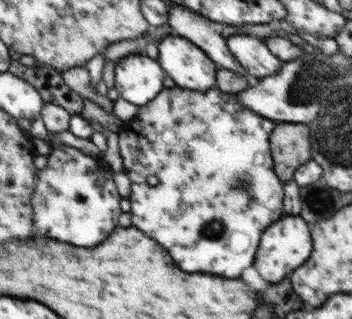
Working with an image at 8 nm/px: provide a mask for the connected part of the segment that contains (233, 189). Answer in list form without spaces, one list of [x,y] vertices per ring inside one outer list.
[[[179,86],[166,88],[156,99],[139,107],[137,113],[129,120],[129,129],[132,134],[126,135],[117,132],[120,138],[120,154],[123,160],[123,170],[131,180],[131,226],[141,229],[154,240],[162,244],[174,260],[178,260],[178,268],[184,272],[204,272],[204,274],[216,274],[224,278],[240,278],[242,270],[252,266],[254,254],[258,250],[258,244],[262,232],[266,226],[274,220],[278,220],[283,212],[284,183],[277,177],[273,168],[273,158],[269,144],[270,134],[274,131],[276,122],[264,118],[261,114],[252,112],[250,108],[244,108],[236,102],[236,96],[221,92],[221,89],[212,88],[206,92],[189,91]]]

